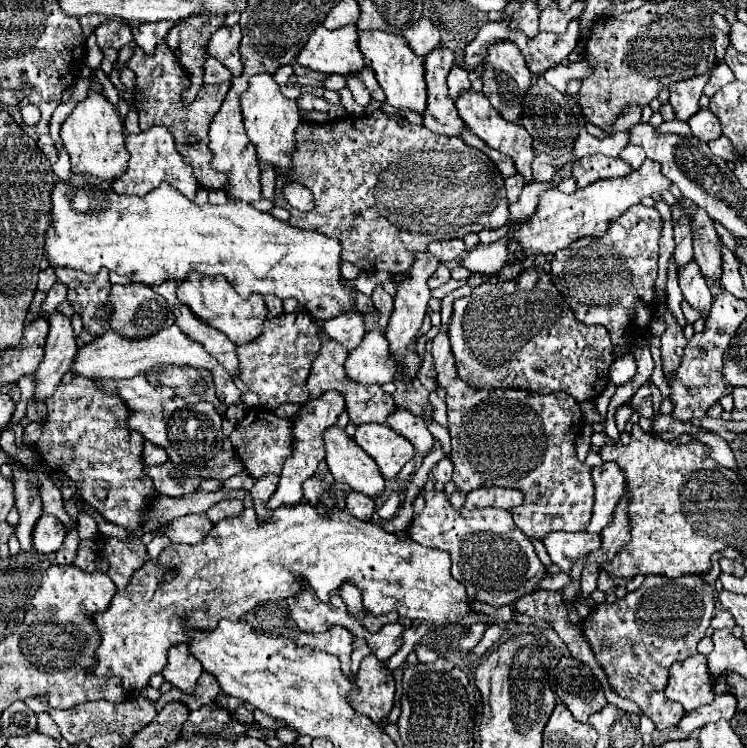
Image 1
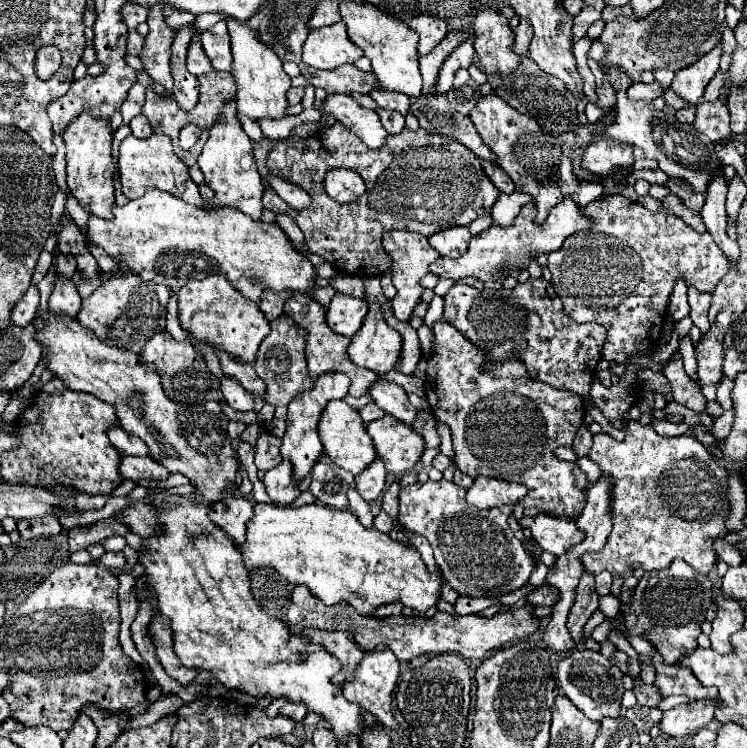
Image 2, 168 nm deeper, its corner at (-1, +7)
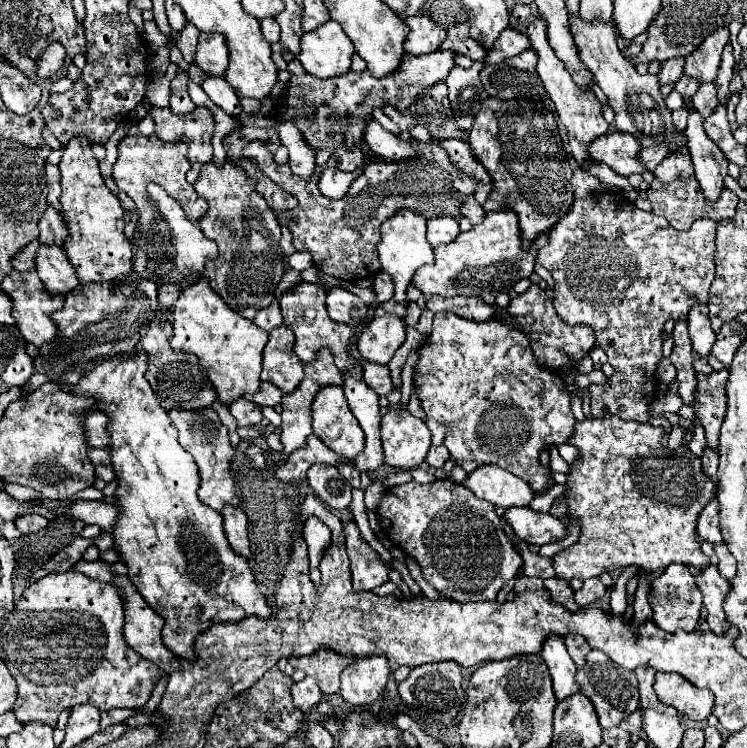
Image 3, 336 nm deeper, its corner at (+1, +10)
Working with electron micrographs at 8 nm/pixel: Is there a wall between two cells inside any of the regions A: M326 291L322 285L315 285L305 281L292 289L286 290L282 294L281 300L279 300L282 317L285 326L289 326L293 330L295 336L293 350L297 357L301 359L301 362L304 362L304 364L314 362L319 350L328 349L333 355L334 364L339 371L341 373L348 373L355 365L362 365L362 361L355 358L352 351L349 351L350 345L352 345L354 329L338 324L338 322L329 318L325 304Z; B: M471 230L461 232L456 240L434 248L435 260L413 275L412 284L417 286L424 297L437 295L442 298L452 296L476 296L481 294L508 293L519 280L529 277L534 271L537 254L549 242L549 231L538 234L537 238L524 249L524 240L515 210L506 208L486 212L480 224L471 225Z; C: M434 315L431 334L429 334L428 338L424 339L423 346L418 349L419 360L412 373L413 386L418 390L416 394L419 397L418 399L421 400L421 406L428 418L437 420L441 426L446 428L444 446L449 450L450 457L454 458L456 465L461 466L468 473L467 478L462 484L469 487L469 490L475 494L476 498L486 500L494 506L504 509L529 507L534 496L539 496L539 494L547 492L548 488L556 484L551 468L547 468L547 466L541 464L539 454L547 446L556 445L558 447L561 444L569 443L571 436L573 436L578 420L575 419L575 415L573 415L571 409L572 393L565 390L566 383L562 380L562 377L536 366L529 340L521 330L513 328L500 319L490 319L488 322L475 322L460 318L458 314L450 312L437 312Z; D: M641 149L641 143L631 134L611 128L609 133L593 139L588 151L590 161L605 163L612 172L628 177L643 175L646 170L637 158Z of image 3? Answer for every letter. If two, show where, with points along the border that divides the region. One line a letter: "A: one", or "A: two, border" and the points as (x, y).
A: one
B: one
C: two, border (468, 473), (476, 467), (493, 464), (520, 477), (534, 495)
D: one

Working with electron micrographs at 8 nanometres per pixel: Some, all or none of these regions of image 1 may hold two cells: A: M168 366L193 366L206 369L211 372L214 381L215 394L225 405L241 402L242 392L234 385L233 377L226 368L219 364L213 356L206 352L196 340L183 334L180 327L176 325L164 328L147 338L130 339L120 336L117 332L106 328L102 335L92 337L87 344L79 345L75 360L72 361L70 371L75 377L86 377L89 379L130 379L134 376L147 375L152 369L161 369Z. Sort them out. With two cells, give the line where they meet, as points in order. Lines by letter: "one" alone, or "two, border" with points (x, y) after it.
A: one

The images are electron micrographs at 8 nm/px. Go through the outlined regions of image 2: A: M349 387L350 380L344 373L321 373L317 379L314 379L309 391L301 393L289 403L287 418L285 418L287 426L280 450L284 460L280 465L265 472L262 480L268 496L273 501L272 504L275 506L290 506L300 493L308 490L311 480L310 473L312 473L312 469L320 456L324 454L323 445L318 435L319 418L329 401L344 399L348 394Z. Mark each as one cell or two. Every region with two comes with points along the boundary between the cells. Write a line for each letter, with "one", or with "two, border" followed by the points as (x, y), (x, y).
A: two, border (284, 460), (291, 464), (291, 471), (297, 480), (309, 476)

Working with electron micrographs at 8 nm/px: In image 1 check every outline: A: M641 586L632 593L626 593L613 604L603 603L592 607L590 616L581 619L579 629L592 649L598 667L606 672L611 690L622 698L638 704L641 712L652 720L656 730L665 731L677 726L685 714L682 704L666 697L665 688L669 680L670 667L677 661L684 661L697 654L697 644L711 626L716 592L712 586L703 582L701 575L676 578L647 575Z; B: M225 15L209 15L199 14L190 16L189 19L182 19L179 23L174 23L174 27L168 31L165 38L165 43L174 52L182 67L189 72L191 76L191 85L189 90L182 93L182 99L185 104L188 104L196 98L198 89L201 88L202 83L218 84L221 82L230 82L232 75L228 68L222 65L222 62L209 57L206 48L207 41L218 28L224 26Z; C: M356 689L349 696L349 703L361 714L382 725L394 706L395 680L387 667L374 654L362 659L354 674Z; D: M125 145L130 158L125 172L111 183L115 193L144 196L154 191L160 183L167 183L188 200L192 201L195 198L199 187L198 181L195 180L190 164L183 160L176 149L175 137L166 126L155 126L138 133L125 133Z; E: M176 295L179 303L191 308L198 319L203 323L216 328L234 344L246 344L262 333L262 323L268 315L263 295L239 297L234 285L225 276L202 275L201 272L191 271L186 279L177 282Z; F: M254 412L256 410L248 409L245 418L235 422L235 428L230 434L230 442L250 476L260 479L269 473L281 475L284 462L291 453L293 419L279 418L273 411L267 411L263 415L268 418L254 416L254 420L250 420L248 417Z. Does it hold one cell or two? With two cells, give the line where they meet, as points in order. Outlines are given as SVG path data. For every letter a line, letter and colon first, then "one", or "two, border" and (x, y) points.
A: one
B: two, border (208, 56), (202, 64), (203, 82)
C: one
D: one
E: one
F: one

